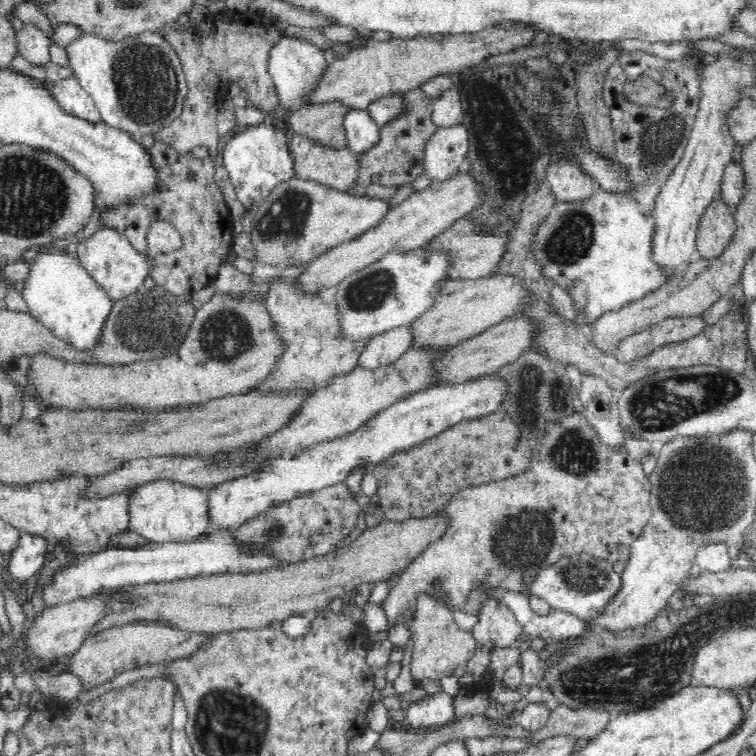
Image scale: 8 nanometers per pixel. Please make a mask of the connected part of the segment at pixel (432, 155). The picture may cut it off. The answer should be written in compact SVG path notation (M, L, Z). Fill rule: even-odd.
M464 123L437 127L428 139L424 174L431 180L444 180L464 167L468 154L468 129Z

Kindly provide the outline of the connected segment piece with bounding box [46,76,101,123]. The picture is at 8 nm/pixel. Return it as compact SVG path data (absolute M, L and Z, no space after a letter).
M64 77L56 80L54 84L46 84L46 88L64 112L91 123L101 122L101 114L95 102L76 77Z

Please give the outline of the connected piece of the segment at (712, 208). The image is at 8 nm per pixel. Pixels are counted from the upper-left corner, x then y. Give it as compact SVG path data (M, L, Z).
M720 196L705 207L698 223L695 243L702 258L720 256L729 246L737 224L734 207Z

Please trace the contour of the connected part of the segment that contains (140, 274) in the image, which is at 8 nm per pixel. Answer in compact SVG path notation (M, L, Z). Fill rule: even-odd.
M101 228L92 236L76 243L76 248L77 257L112 302L138 292L137 290L144 284L144 280L149 274L152 255L149 253L148 258L140 256L132 248L129 240L117 230Z

